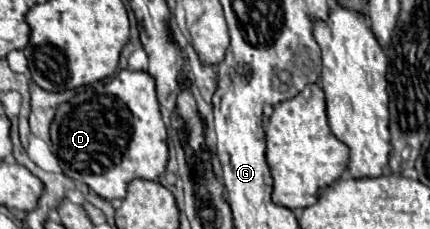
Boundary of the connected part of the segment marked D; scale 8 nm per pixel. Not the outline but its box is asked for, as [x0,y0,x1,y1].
[50,71,168,199]

